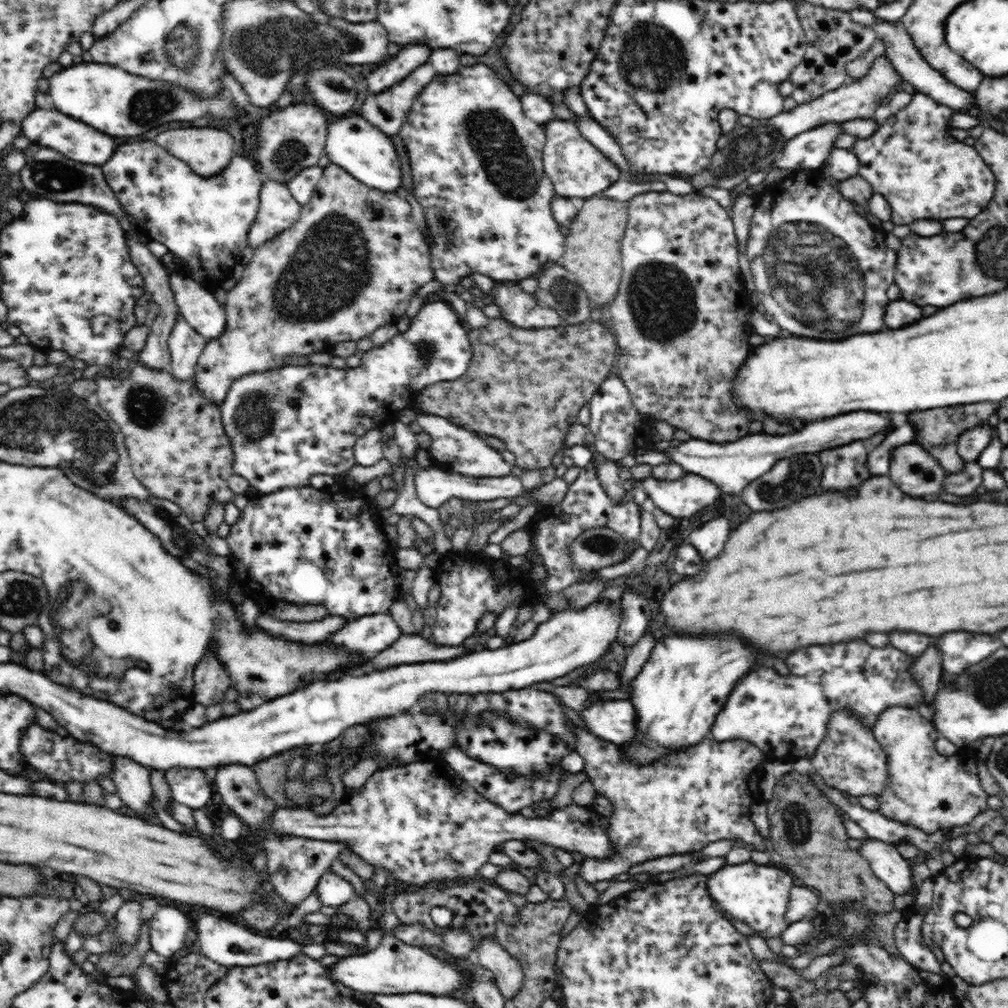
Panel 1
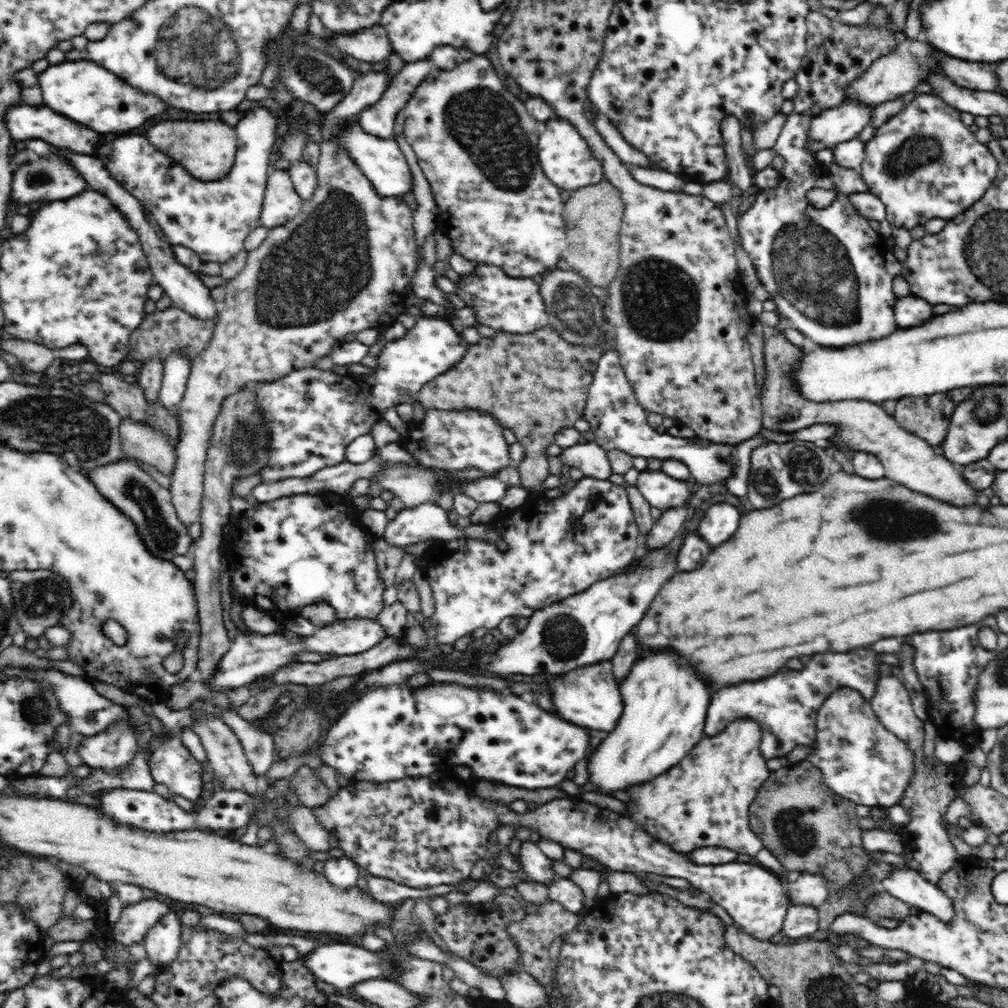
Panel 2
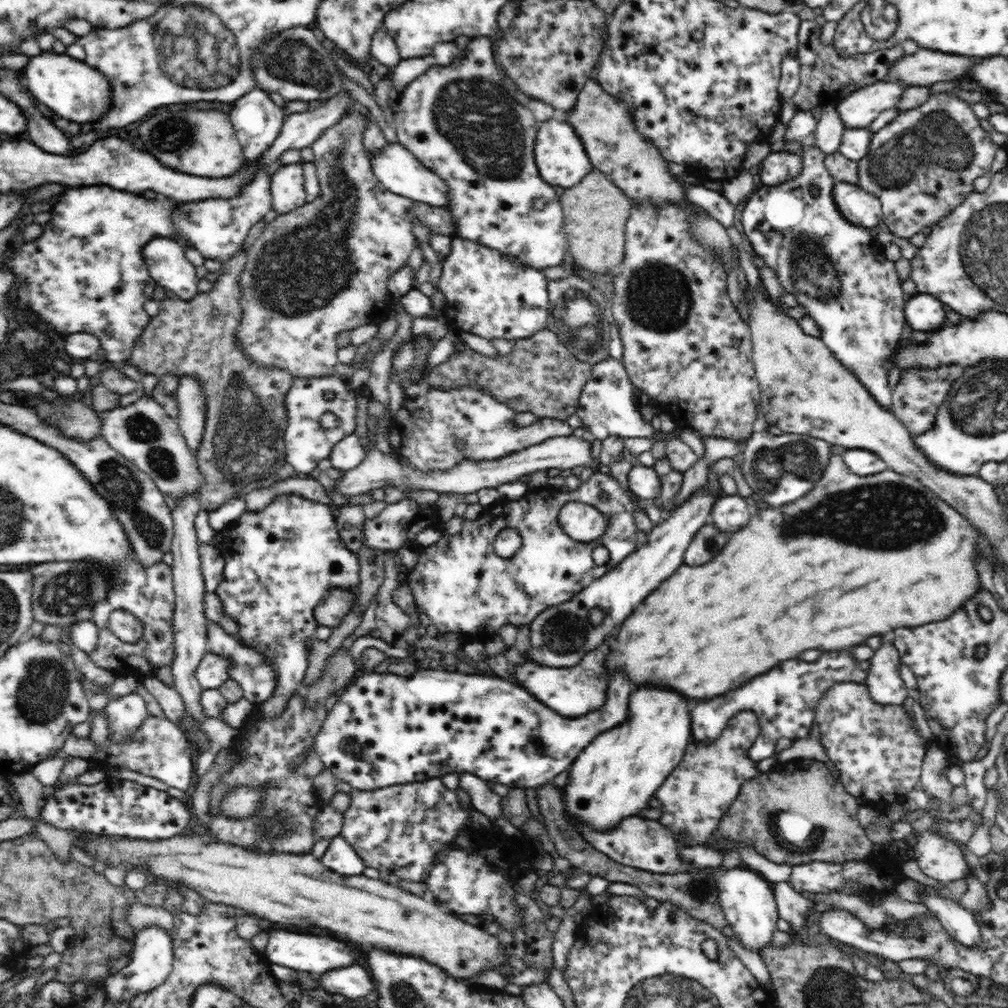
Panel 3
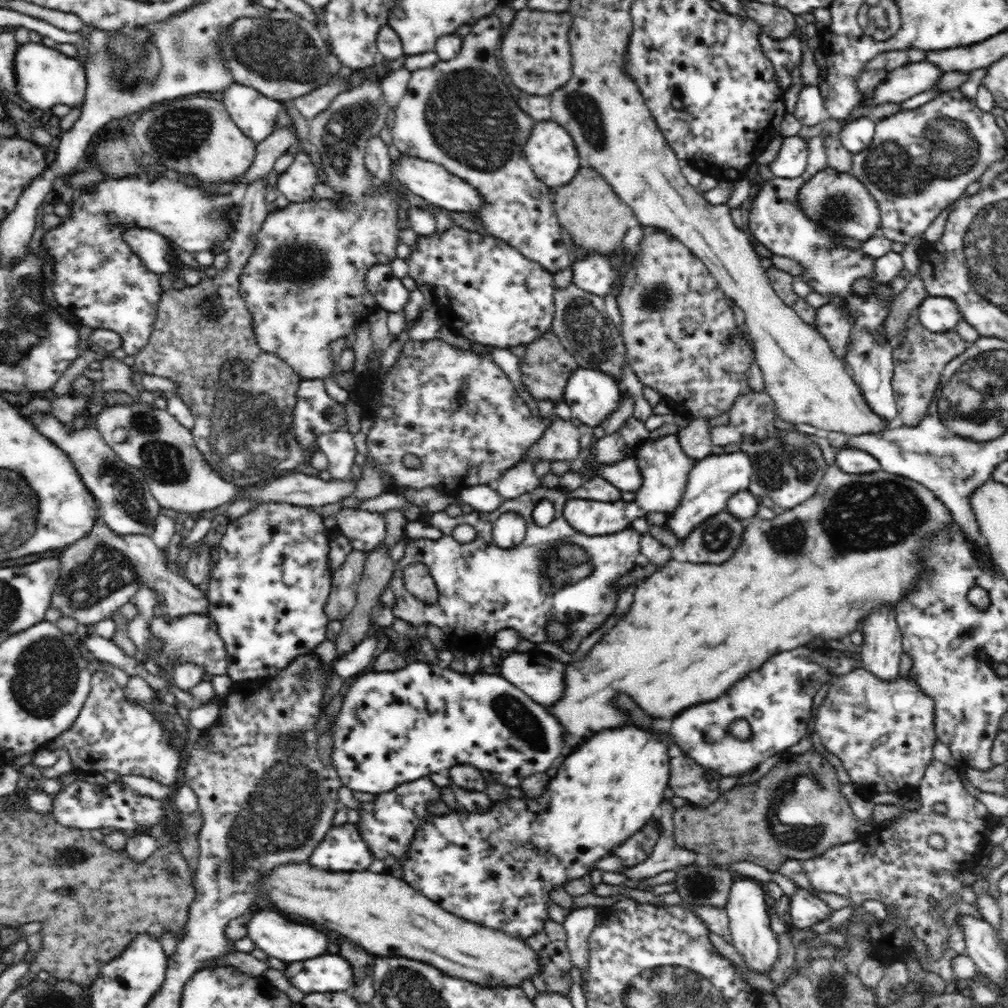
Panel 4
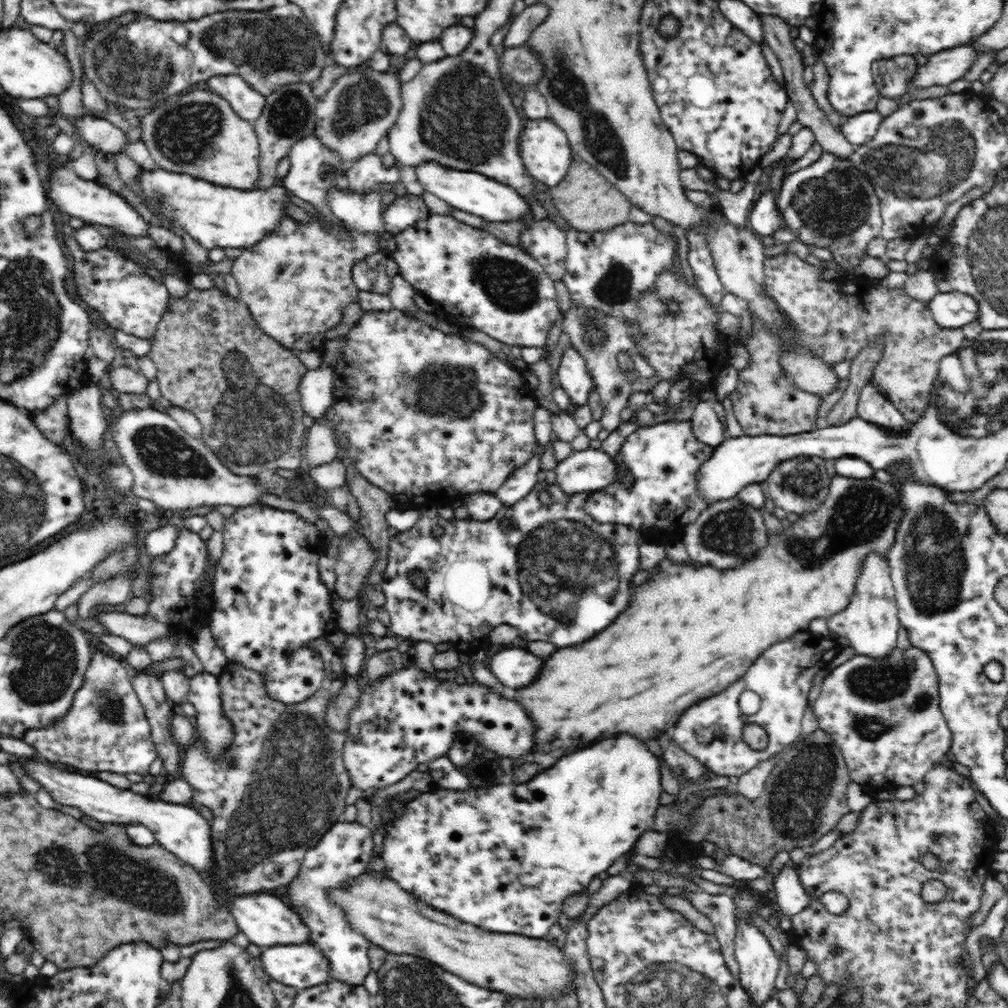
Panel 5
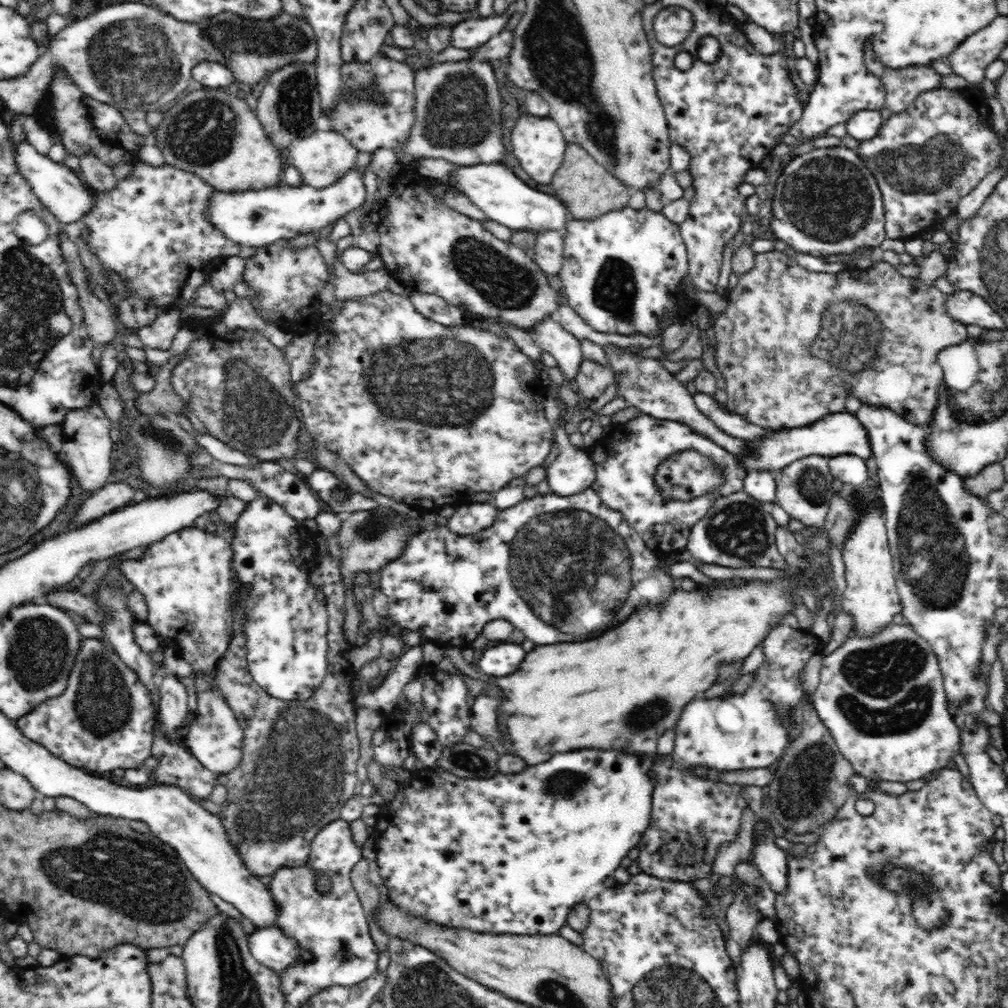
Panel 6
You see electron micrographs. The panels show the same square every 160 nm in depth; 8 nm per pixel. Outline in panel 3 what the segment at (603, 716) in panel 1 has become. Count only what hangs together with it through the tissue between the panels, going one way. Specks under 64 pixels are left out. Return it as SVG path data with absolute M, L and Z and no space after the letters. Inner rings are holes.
M610 636L608 640L604 638L601 646L596 650L586 653L582 660L576 666L566 668L550 668L549 666L540 666L533 660L523 660L526 662L522 666L516 666L516 678L526 690L530 691L541 703L548 708L555 710L564 717L576 718L584 716L588 712L598 710L606 699L606 656L610 654L616 646L616 638Z

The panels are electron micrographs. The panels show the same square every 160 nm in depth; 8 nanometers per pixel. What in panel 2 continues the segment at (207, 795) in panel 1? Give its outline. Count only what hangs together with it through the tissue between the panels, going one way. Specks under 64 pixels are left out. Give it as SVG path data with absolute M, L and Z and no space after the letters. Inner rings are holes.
M178 736L167 737L166 739L162 746L152 752L148 760L152 778L158 784L167 786L175 795L199 803L200 800L203 800L203 788L205 786L202 783L201 763L184 747Z

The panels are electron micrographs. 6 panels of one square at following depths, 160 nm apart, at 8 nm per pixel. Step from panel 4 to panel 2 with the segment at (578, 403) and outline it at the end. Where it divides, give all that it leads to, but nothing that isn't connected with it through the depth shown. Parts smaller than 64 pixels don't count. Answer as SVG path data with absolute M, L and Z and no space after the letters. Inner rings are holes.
M614 348L606 350L594 370L593 381L588 390L583 417L594 433L594 442L607 452L617 448L630 456L644 458L673 458L681 460L689 468L691 480L699 484L722 484L734 474L733 445L716 444L701 437L684 438L670 435L664 430L654 430L648 425L647 410L638 402L618 353Z

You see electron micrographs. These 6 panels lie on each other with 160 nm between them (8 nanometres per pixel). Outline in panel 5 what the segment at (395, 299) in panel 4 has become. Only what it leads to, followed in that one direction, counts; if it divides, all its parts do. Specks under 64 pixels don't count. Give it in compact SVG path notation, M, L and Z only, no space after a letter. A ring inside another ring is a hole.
M381 250L354 266L352 279L359 291L389 295L391 278L386 274L388 260L389 256Z

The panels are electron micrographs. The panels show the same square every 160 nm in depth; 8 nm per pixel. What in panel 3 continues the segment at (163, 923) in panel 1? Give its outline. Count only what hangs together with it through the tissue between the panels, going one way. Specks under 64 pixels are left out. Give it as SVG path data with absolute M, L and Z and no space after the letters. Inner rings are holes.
M151 926L137 932L128 965L115 975L109 973L100 983L106 998L113 998L120 1004L123 1000L136 998L138 994L147 993L160 986L173 968L174 949L172 948L174 948L172 935L158 926Z

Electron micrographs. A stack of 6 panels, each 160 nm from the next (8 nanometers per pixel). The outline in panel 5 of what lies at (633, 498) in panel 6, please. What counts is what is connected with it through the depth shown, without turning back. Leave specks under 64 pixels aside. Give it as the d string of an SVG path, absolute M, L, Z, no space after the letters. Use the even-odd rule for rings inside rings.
M690 420L667 421L651 427L642 426L626 438L619 455L612 457L612 462L616 463L616 472L618 472L618 467L625 464L633 476L633 487L626 489L620 485L616 476L614 484L590 494L583 504L584 512L600 524L622 524L630 527L642 535L646 541L660 543L665 547L678 544L684 538L685 526L694 523L698 515L708 506L698 494L697 472L712 451L712 446L695 438Z

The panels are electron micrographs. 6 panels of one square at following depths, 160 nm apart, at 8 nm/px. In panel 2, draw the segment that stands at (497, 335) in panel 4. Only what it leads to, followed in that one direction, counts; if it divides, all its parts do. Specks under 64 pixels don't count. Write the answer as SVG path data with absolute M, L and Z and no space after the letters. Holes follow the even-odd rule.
M476 264L474 273L461 276L456 287L458 297L477 313L475 326L488 326L494 331L523 335L549 325L549 313L540 295L540 285L532 278L512 277L498 267Z

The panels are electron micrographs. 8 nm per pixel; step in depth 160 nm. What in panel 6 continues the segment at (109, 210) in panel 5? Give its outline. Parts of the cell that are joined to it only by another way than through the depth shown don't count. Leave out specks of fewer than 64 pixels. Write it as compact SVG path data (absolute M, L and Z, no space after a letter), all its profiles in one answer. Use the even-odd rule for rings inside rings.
M28 142L18 143L14 155L16 155L16 158L14 158L16 159L16 165L32 187L32 192L63 225L84 218L92 210L95 192L88 185L84 185L75 171L62 163L53 161L47 155L40 154Z

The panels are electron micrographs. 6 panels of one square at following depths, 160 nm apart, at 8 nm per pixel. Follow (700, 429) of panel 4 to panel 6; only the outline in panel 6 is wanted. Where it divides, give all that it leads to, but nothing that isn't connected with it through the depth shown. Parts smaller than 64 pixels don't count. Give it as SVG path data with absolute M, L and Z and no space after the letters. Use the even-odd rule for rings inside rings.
M698 391L693 396L693 400L696 408L704 416L707 416L722 432L734 438L754 441L774 431L771 428L762 428L748 422L741 414L730 411L725 405L716 402L713 396L708 394Z

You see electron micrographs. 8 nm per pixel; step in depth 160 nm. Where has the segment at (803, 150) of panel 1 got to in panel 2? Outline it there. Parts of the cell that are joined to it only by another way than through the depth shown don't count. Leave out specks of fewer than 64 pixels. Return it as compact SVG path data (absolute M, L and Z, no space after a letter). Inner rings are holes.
M845 100L836 108L821 110L812 118L807 138L807 149L812 154L834 148L840 142L857 138L862 128L869 124L874 106Z

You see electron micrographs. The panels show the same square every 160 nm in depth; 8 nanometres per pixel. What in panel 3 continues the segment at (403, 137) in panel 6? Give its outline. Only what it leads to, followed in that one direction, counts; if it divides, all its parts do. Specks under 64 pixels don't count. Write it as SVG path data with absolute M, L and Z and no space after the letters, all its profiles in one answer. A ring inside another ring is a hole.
M356 106L354 109L348 110L346 116L342 116L336 124L332 124L324 130L324 134L311 146L313 151L312 162L315 164L321 188L320 196L312 200L309 199L304 206L300 206L292 212L278 215L273 221L266 224L263 232L248 249L247 264L244 266L244 272L240 275L242 320L240 320L236 335L238 335L237 339L241 344L243 353L264 368L287 370L292 376L302 378L332 376L335 374L334 366L339 362L337 359L338 348L336 347L338 334L344 331L352 331L367 324L378 326L386 317L394 314L392 310L394 299L392 298L392 292L388 292L388 278L400 268L408 265L410 254L417 240L412 233L412 222L416 217L413 213L415 201L388 192L373 173L369 155L363 143L363 132L368 121L368 114L365 109Z

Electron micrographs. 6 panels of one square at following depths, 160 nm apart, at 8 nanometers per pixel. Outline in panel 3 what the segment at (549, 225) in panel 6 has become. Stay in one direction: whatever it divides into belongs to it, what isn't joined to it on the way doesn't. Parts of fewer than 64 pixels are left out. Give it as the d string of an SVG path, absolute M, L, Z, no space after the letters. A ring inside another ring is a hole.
M388 143L375 155L369 155L373 173L381 182L385 190L413 201L425 202L432 206L446 207L448 200L448 187L444 181L428 170L421 162L400 143Z

